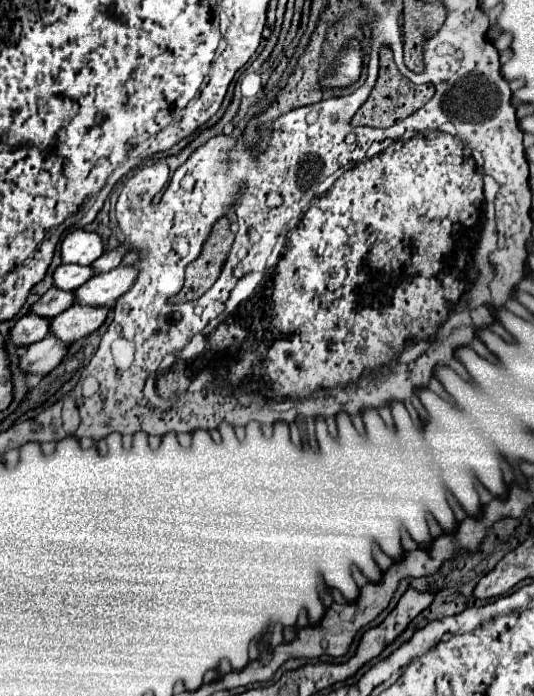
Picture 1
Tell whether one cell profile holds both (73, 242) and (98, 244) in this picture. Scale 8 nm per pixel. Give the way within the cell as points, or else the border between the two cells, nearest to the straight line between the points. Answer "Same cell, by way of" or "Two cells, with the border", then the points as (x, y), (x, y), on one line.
Same cell, by way of (95, 241)

